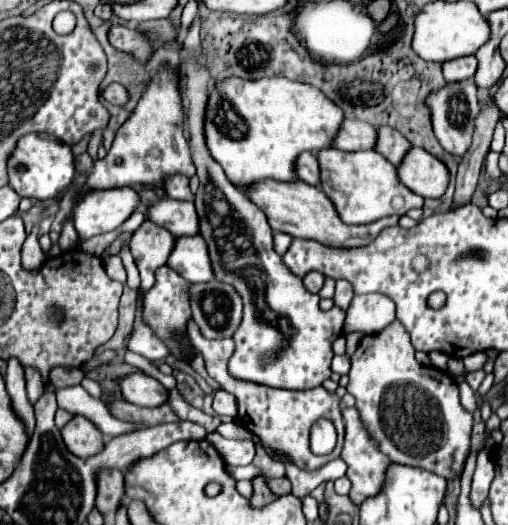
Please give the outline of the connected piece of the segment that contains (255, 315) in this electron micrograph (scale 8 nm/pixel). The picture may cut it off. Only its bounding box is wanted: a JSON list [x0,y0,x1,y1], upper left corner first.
[184,18,346,389]

